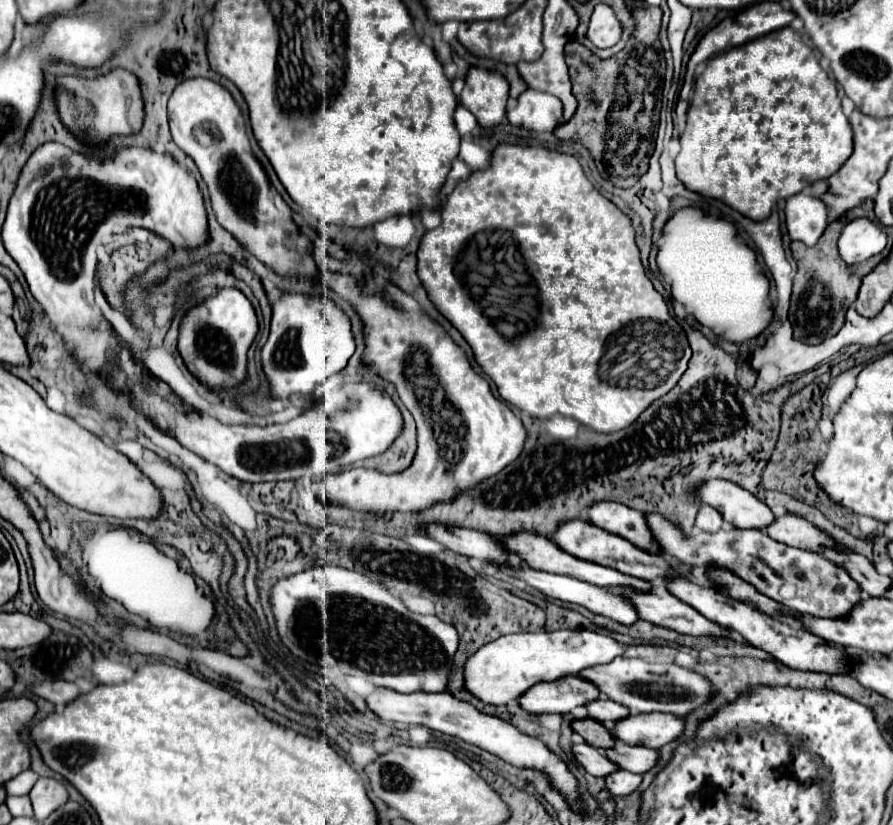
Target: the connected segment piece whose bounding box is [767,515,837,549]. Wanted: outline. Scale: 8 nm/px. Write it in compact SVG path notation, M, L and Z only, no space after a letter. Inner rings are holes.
M783 515L783 517L775 519L775 523L769 525L767 533L769 533L769 537L773 537L781 543L801 547L801 549L805 549L805 545L823 545L823 543L837 545L829 535L821 533L813 523L809 523L807 519L797 517L797 515Z

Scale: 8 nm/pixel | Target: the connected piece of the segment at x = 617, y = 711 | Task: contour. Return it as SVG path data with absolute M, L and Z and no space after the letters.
M599 697L597 701L591 701L587 705L587 709L589 709L593 719L597 719L601 723L609 723L609 725L615 725L617 721L629 717L629 713L631 713L625 705L617 705L615 701L605 699L605 697Z

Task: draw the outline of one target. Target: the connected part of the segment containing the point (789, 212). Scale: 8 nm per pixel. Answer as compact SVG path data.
M797 193L787 199L785 223L789 237L805 243L807 247L813 247L819 241L827 227L827 217L827 205L809 193Z

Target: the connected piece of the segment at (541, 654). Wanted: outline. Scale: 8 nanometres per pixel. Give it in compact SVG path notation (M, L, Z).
M539 631L503 635L483 645L465 665L465 689L491 705L505 705L519 699L535 683L555 681L565 675L577 675L587 667L605 665L623 655L623 647L609 635L595 631Z

